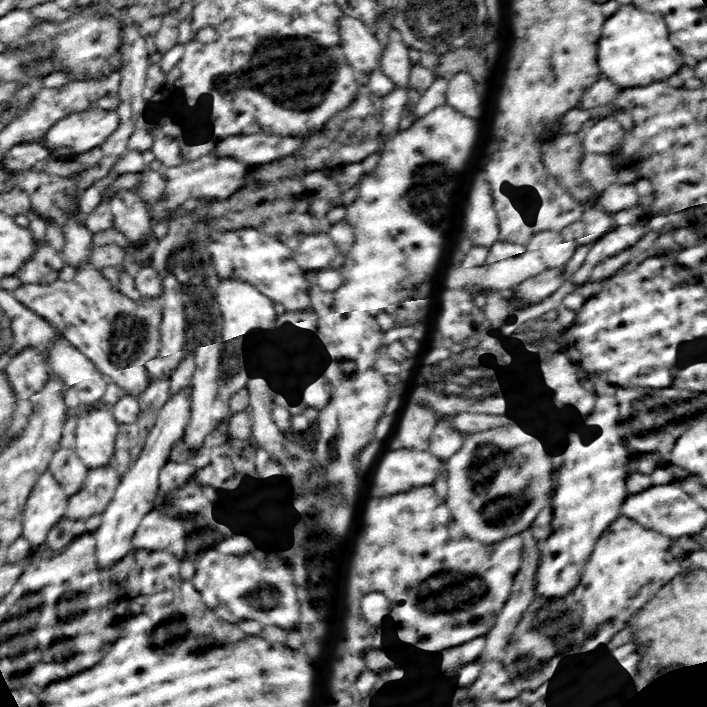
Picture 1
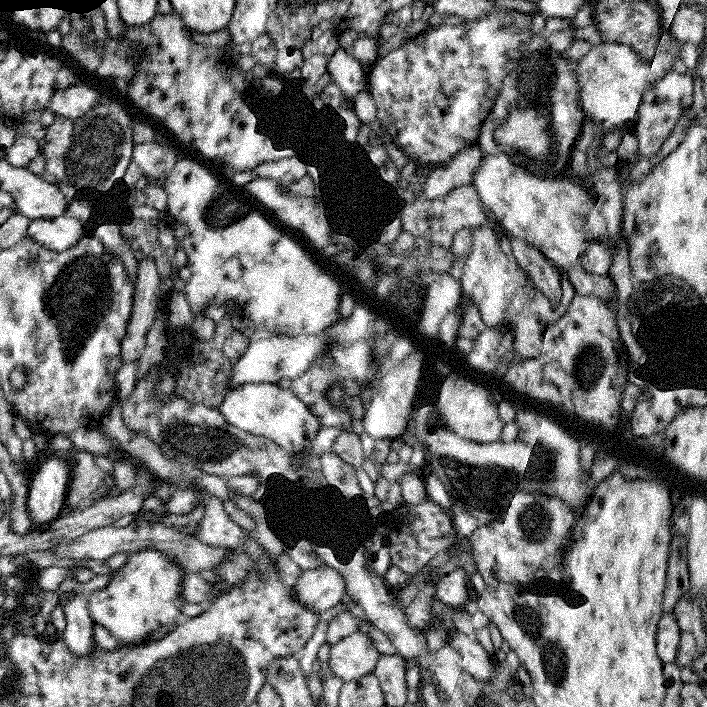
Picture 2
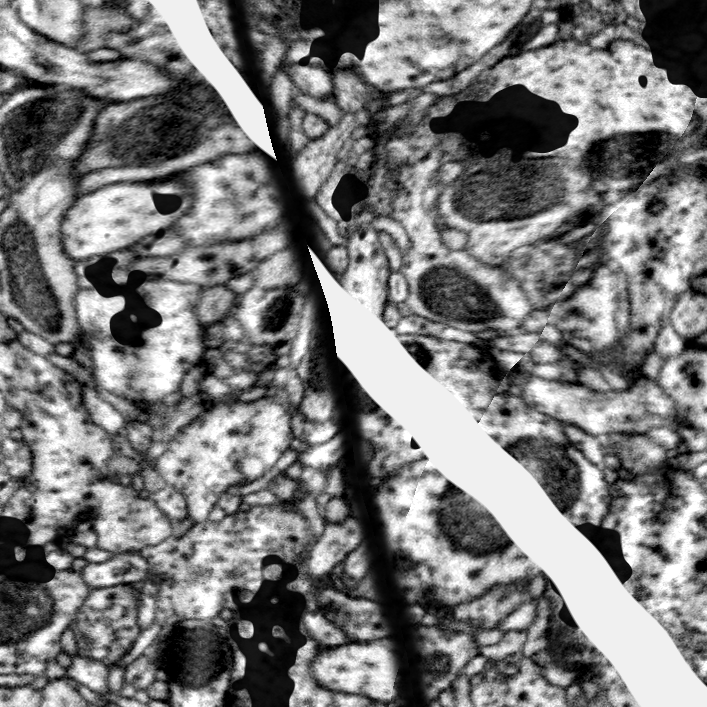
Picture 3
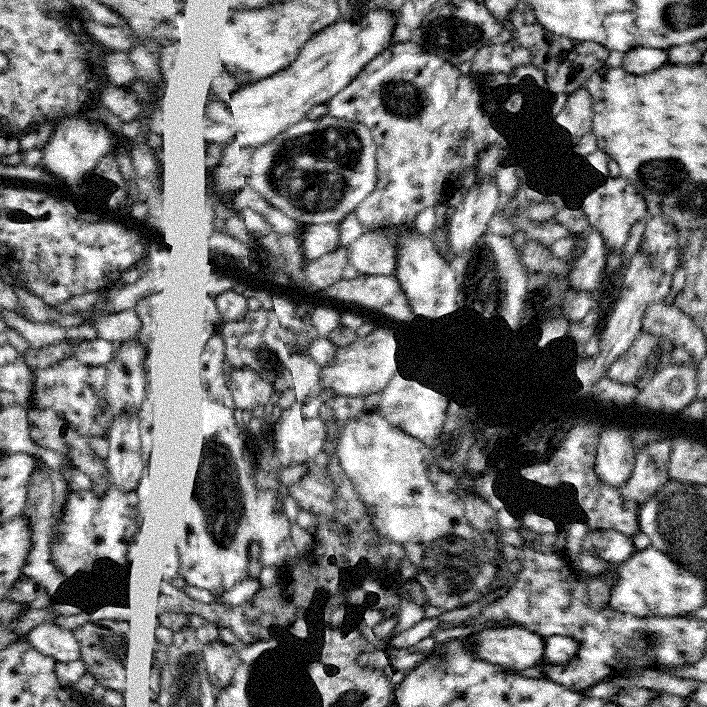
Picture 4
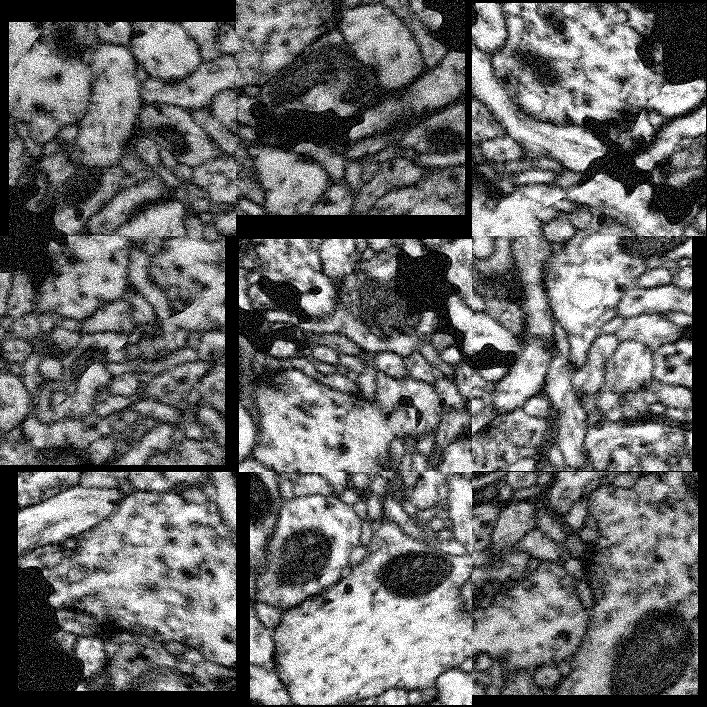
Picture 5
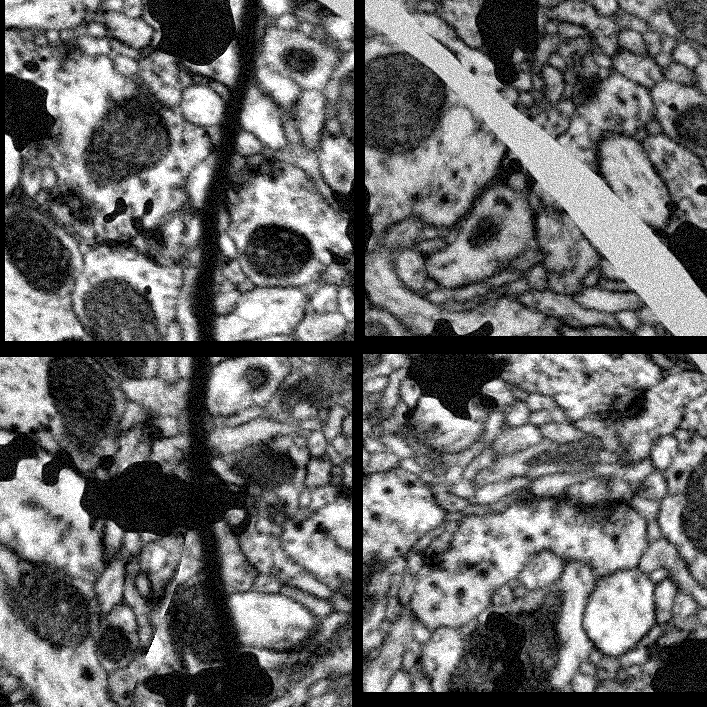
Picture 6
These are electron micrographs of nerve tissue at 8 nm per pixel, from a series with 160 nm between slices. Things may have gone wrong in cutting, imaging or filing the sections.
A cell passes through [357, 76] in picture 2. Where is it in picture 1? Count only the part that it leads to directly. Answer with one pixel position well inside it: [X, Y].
[622, 237]

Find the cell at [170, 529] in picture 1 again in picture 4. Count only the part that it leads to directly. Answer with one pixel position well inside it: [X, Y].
[683, 332]

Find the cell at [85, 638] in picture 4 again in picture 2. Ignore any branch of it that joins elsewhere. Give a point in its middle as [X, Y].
[95, 151]

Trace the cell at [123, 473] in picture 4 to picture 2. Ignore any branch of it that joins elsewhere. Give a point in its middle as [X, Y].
[291, 171]

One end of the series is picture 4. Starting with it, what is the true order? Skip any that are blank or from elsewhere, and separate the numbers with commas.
4, 1, 2, 5, 3, 6

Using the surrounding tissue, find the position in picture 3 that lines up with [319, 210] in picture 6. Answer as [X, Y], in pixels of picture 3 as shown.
[394, 437]

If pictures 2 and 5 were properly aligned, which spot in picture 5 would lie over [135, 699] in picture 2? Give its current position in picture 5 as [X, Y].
[662, 598]

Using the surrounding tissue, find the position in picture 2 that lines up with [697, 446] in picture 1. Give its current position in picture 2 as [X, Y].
[574, 101]

